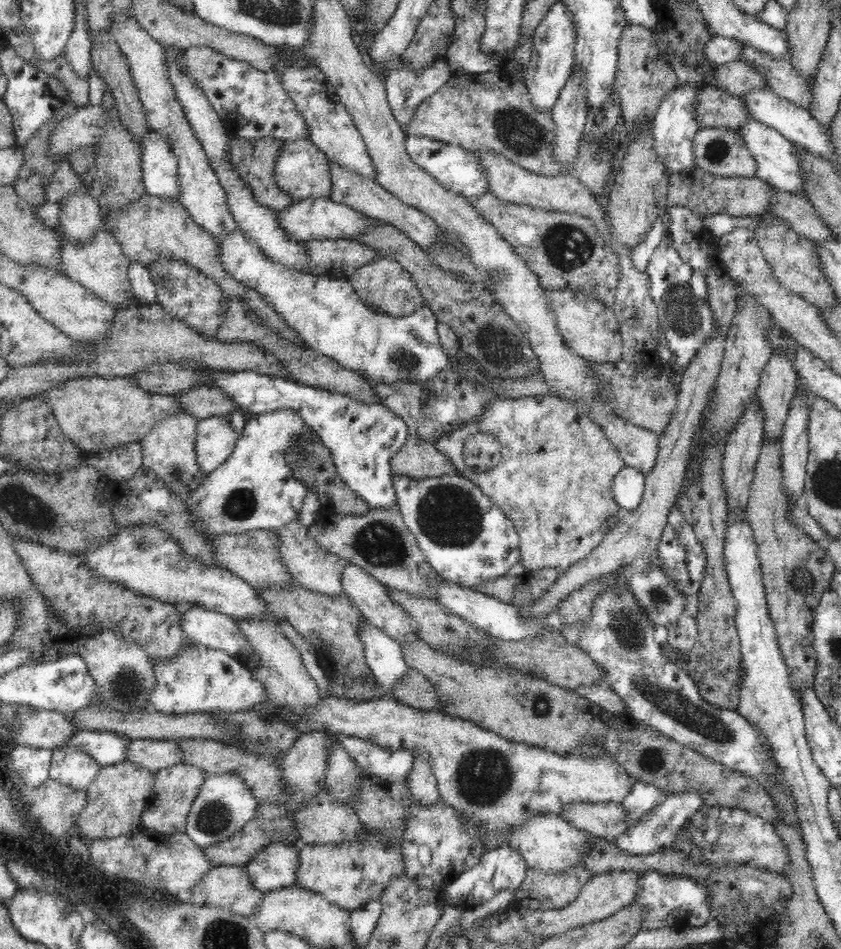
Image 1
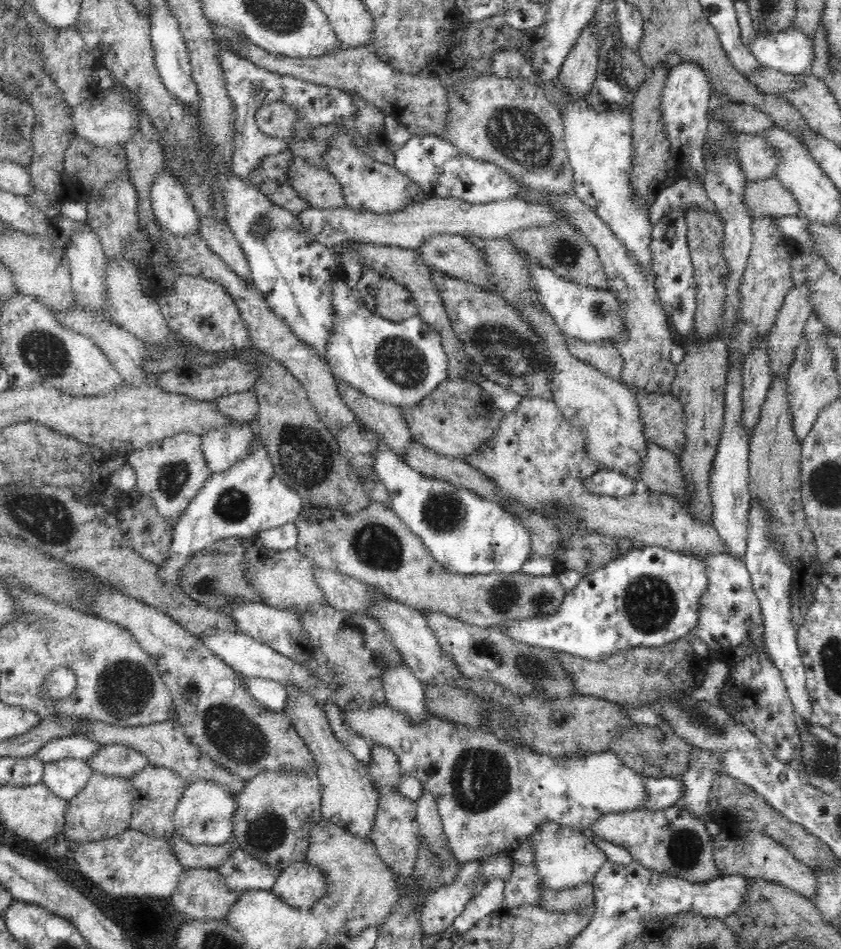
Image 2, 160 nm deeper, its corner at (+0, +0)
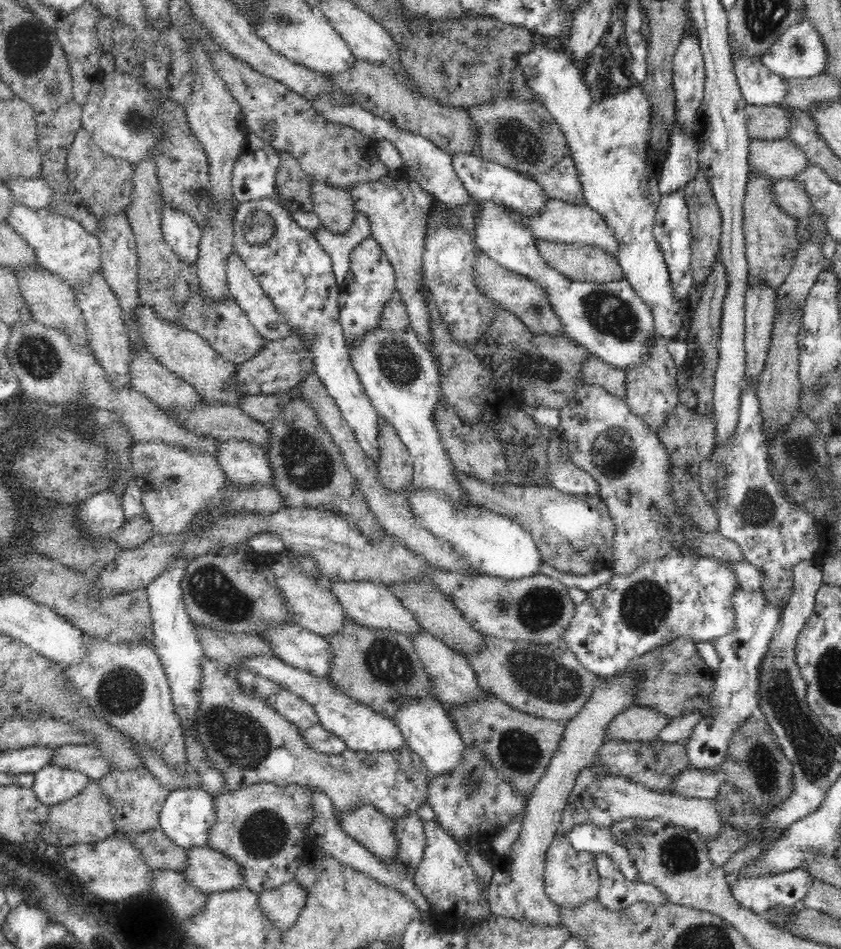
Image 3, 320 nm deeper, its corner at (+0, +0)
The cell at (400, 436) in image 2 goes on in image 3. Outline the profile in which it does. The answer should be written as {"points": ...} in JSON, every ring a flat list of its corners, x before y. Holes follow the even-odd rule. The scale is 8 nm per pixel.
{"points":[[378,419,380,462,377,477,388,490,404,493,413,479,413,461,407,446,403,444,393,425]]}

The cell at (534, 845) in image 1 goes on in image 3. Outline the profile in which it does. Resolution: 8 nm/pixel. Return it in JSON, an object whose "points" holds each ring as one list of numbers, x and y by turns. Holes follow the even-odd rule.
{"points":[[558,832,547,850,544,882,546,895,560,907,577,910,591,901,598,901,600,881,595,853,578,852,570,843,570,839]]}

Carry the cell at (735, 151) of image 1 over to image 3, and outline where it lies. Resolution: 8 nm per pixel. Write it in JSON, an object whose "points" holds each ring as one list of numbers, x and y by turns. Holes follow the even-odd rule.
{"points":[[790,139,751,140,749,166,774,180,794,180,812,162]]}

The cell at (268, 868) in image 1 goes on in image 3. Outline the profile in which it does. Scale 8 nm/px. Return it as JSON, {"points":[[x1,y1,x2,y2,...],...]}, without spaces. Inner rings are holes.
{"points":[[206,847,187,849,187,865,182,873,187,883,204,893,244,888,245,876,235,860]]}

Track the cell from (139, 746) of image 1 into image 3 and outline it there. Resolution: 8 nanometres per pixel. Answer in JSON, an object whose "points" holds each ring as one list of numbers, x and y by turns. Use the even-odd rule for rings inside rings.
{"points":[[67,744,55,747,55,753,52,755,52,760,50,760,50,765,58,766,76,772,80,772,88,776,91,780,98,781,102,776,110,774,112,772,112,767,110,767,110,761,108,761,108,756,104,756,95,745,73,745]]}

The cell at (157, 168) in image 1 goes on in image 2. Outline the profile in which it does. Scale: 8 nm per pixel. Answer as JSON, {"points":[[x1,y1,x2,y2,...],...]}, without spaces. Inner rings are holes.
{"points":[[168,167,154,178,150,190,152,210,161,228,176,236,188,236,200,230,200,217,186,188,171,174]]}

